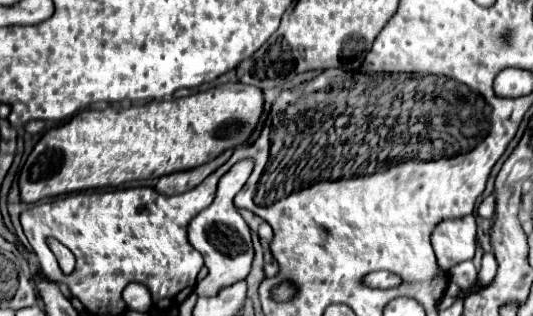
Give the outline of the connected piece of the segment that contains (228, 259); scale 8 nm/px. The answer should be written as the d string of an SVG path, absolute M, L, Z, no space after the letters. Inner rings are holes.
M249 160L237 162L221 178L217 198L213 200L213 204L205 212L197 214L189 224L189 242L205 258L205 266L209 268L207 278L201 280L203 296L215 296L215 294L219 294L221 288L227 288L239 280L245 280L251 270L251 262L253 262L251 232L249 232L247 222L243 220L243 216L237 212L237 208L233 204L233 196L237 194L237 190L243 188L251 170L253 170L253 162L249 162Z

